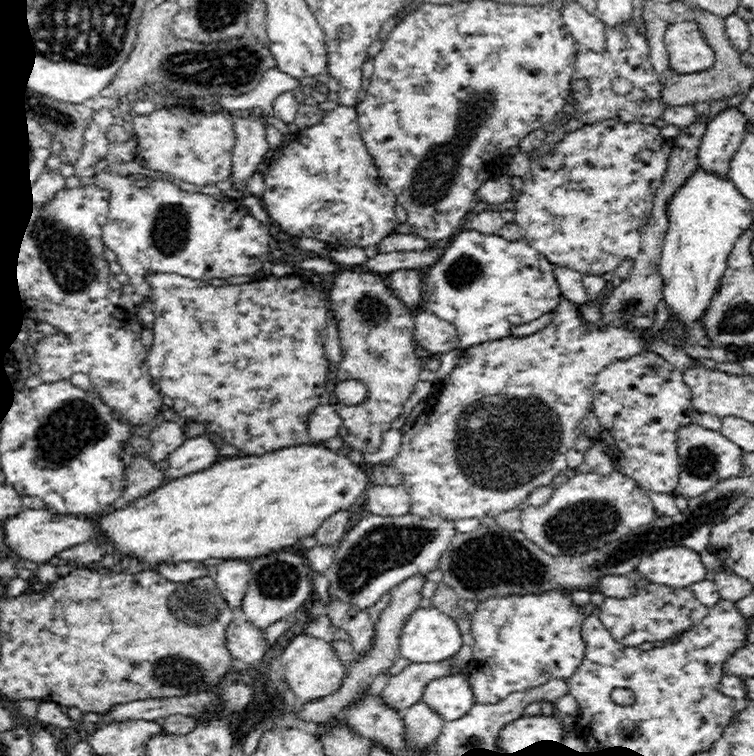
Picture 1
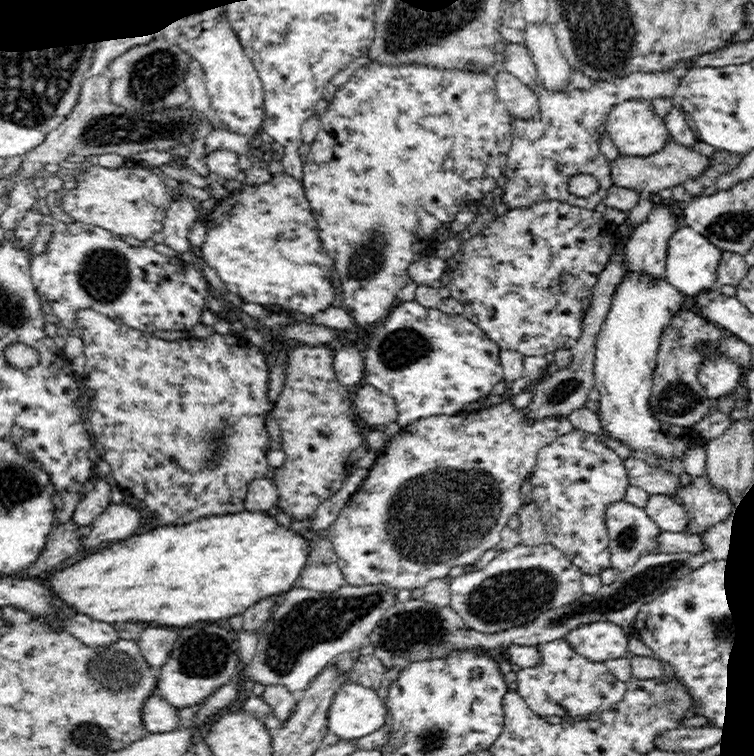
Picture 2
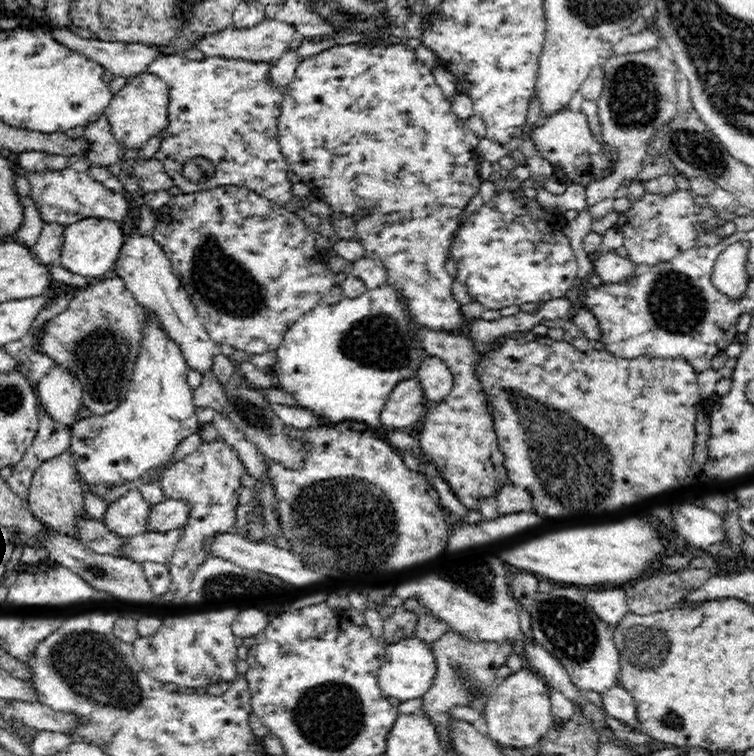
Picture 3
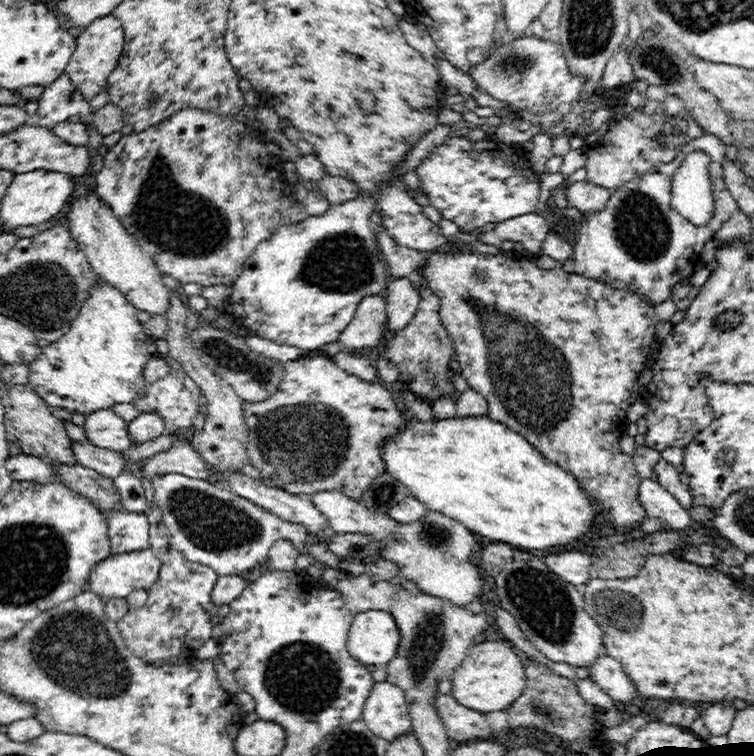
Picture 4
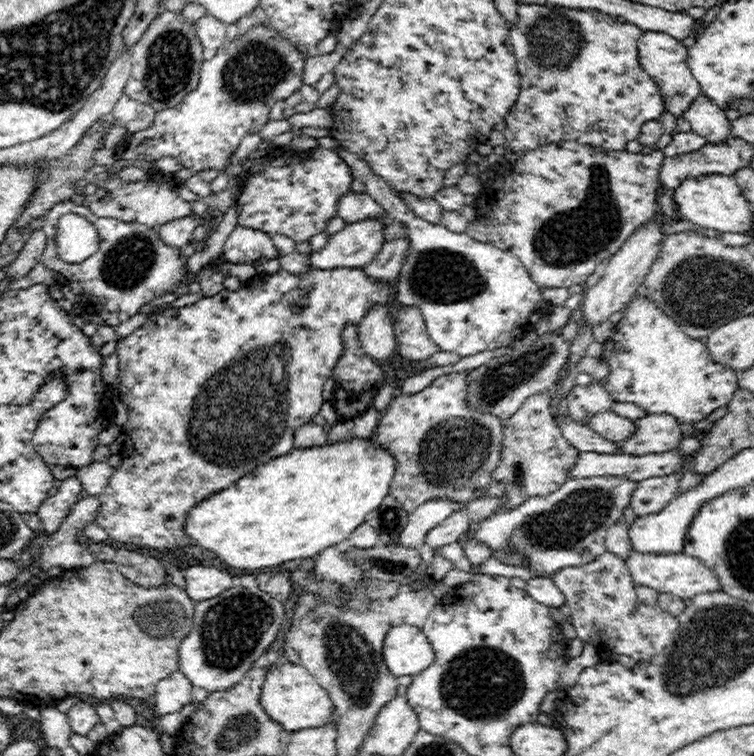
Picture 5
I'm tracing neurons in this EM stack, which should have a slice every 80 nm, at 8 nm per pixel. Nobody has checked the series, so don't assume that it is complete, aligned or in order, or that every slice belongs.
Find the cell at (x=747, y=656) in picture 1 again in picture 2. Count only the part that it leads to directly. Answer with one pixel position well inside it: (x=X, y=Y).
(x=685, y=739)

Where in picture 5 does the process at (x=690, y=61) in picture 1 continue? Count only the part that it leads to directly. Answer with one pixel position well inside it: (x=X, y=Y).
(x=663, y=57)

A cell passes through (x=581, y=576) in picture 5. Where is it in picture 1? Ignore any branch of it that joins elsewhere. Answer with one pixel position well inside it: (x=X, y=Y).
(x=656, y=613)

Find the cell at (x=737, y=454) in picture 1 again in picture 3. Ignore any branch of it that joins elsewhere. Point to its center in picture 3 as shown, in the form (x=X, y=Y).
(x=166, y=516)

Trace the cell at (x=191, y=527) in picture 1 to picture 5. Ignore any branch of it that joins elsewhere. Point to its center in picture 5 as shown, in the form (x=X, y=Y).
(x=299, y=506)

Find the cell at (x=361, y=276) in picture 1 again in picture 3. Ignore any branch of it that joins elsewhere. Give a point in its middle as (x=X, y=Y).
(x=459, y=434)

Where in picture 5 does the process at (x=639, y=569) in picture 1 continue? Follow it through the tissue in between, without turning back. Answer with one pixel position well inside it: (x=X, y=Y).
(x=681, y=575)

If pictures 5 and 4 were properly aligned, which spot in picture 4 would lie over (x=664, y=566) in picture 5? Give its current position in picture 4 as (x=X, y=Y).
(x=122, y=568)

